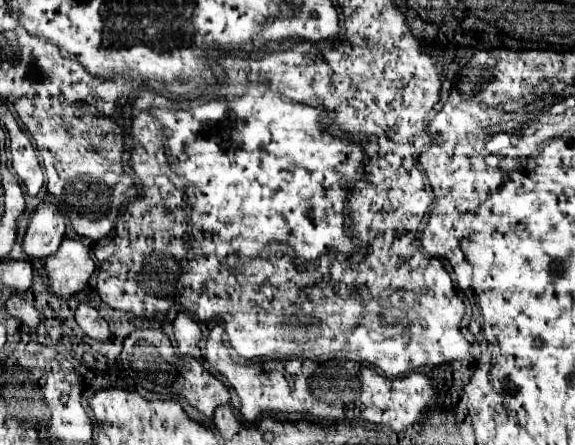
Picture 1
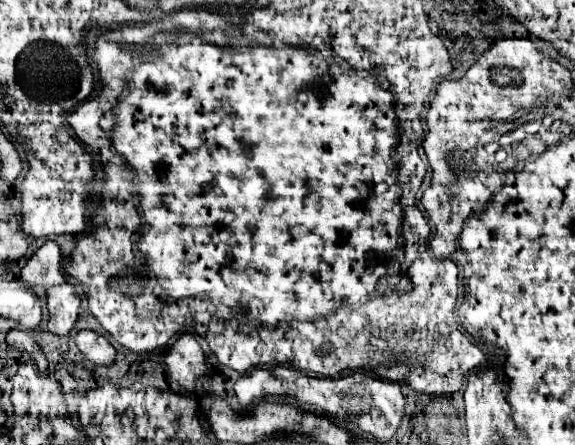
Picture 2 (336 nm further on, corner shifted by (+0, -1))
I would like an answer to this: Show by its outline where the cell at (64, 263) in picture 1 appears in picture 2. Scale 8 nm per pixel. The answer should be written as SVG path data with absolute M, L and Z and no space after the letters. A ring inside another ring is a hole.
M69 283L47 288L47 307L49 307L47 329L53 335L67 337L73 331L83 297L83 291L76 290L76 286Z

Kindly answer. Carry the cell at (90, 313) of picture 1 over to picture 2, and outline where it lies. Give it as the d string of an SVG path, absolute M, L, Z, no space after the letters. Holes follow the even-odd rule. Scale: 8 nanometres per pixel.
M79 331L75 337L79 351L95 365L113 365L115 361L115 347L99 333L93 331Z

